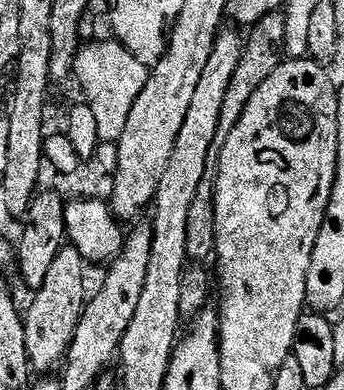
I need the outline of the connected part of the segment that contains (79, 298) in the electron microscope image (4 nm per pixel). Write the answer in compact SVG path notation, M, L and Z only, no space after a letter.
M73 245L63 246L41 289L34 293L35 300L24 313L24 340L27 341L27 352L30 367L39 374L50 373L68 355L70 342L74 338L75 328L81 319L82 312L87 305L85 294L85 269L87 263L78 249Z

